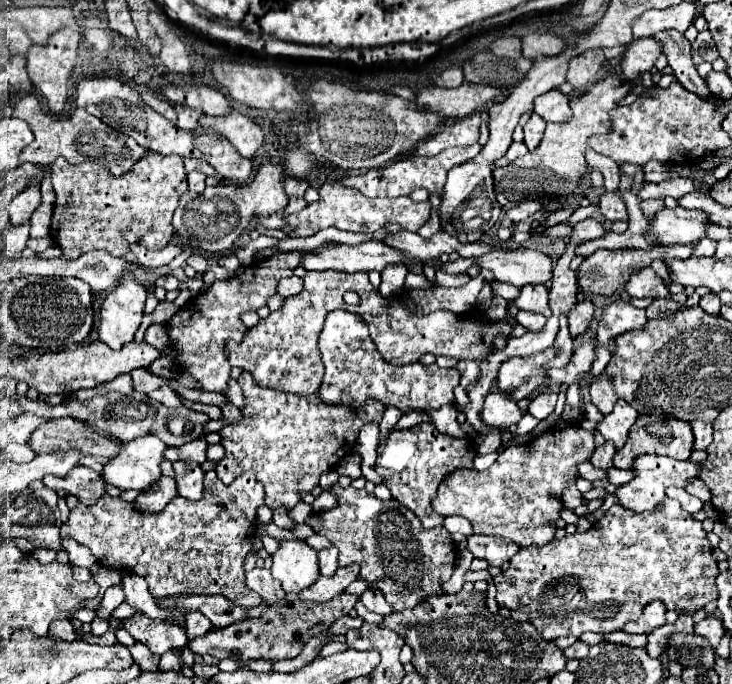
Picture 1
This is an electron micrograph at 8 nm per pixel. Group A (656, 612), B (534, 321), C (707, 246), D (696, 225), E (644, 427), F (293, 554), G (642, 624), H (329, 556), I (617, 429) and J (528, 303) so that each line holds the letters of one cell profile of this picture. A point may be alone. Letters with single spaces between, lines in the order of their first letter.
A G
B
C
D
E
F
H
I
J

